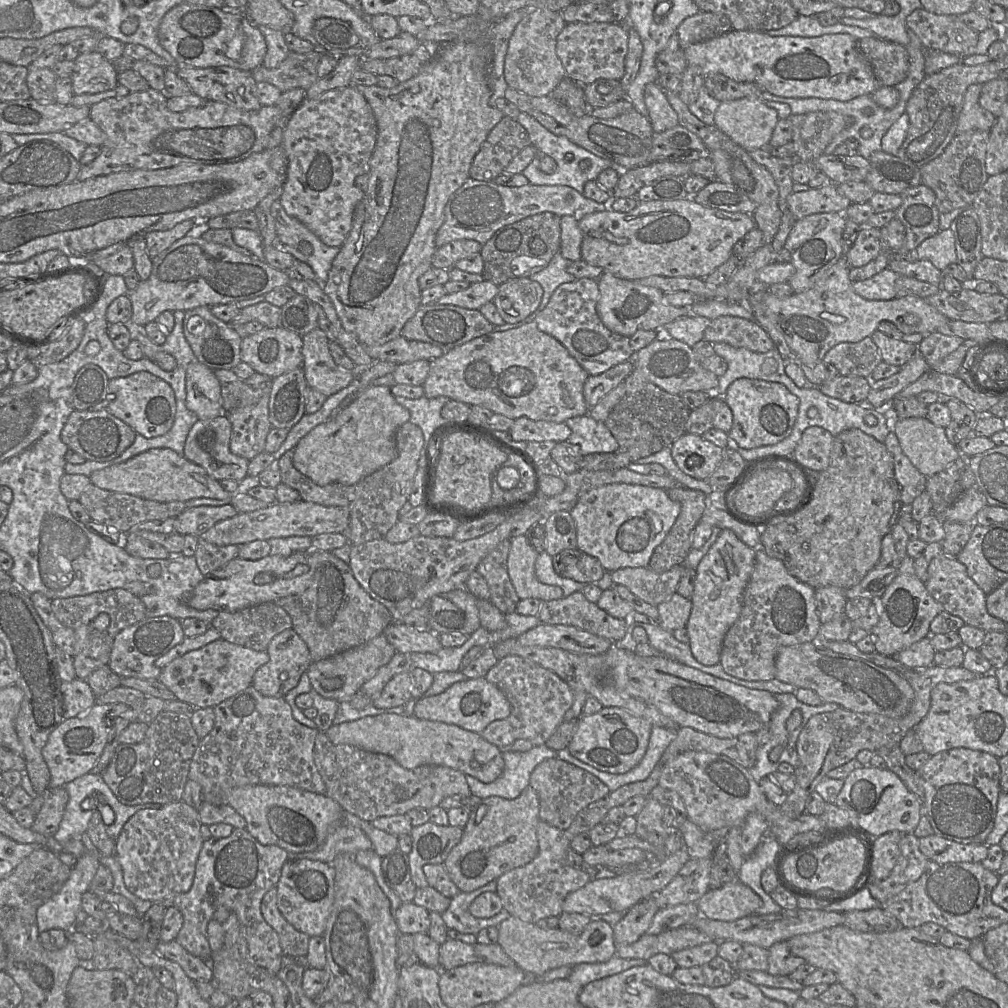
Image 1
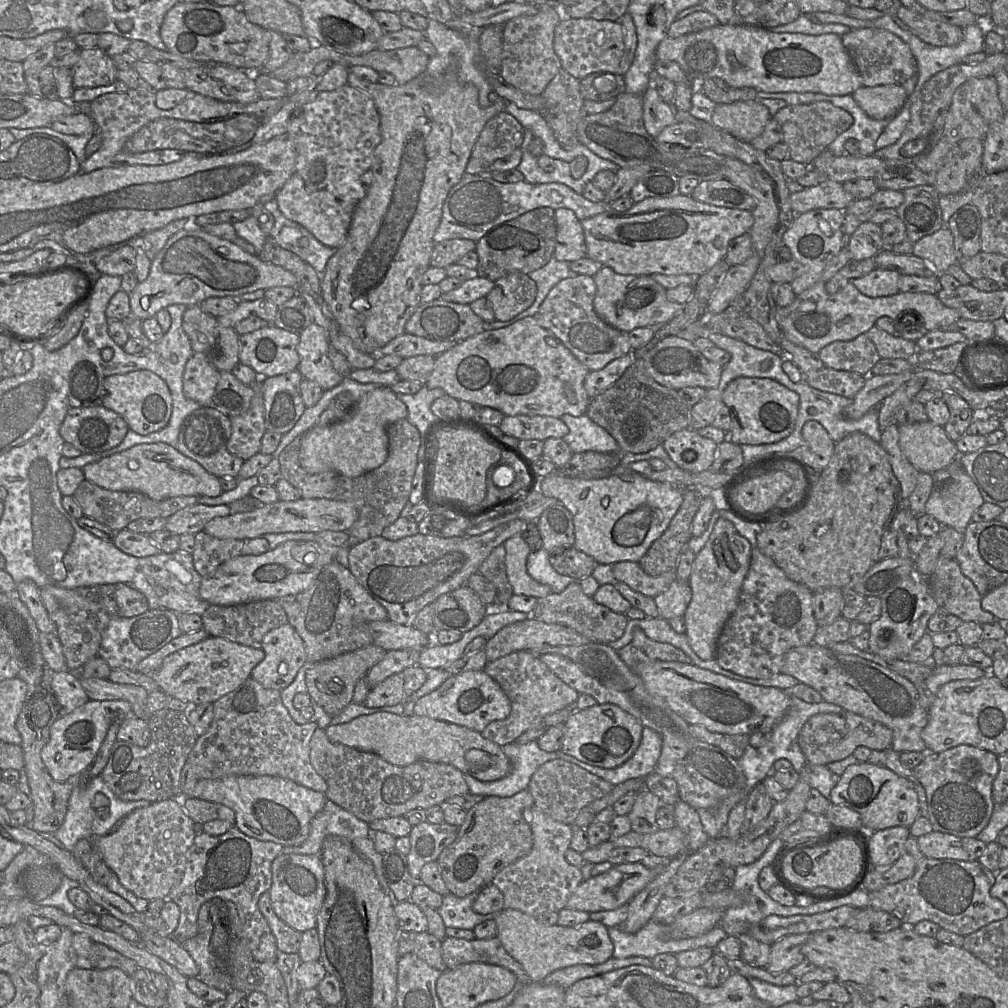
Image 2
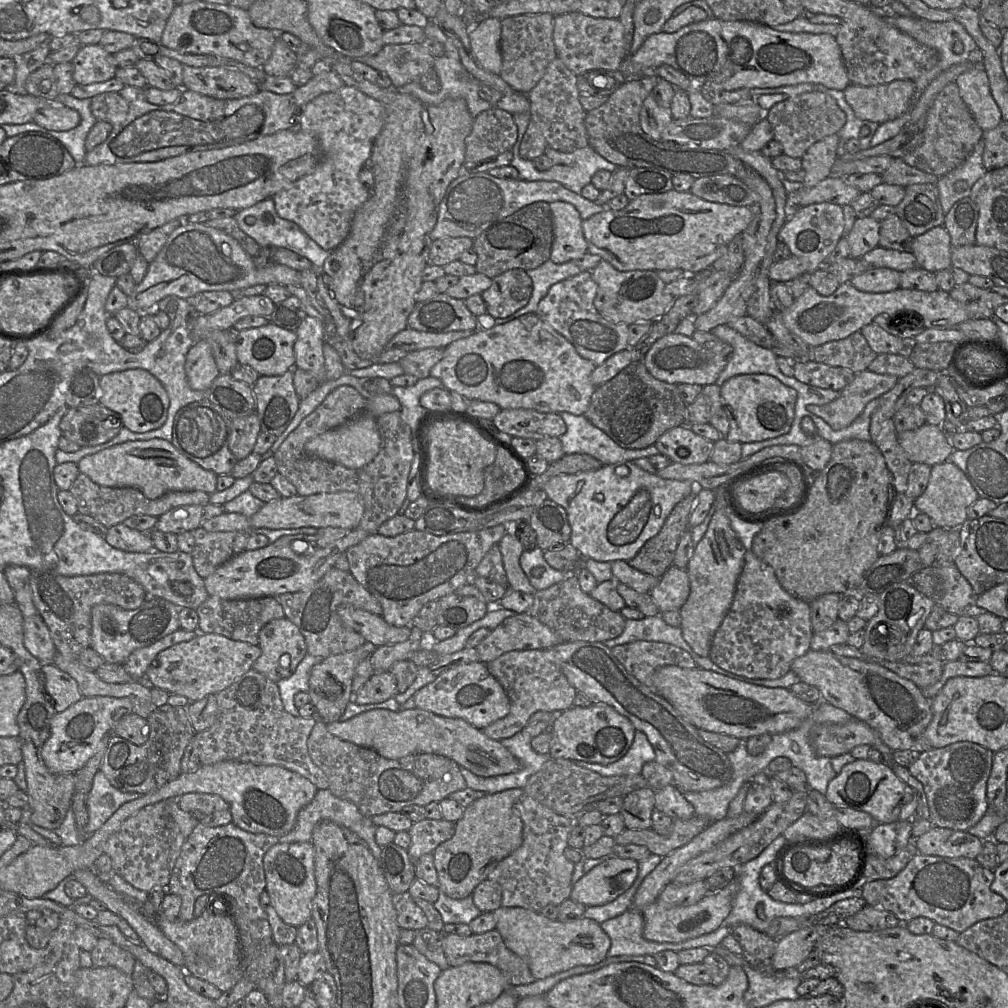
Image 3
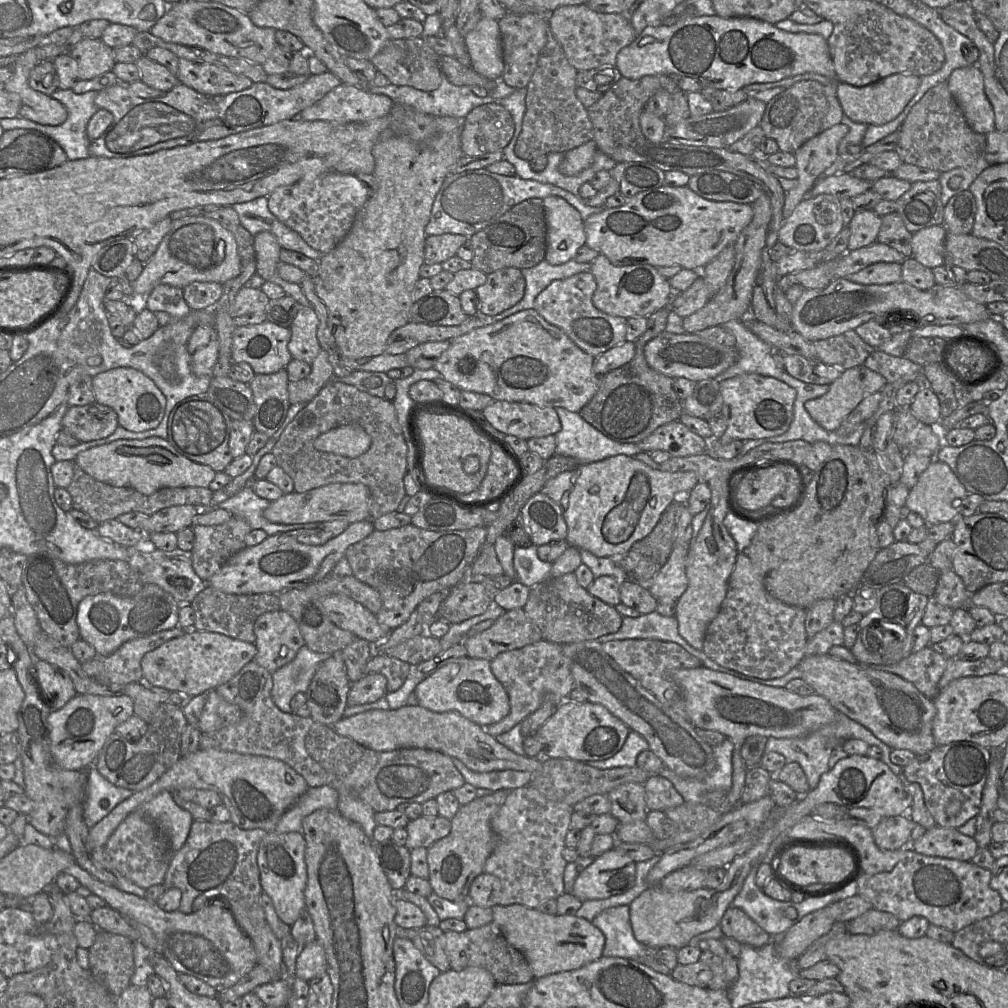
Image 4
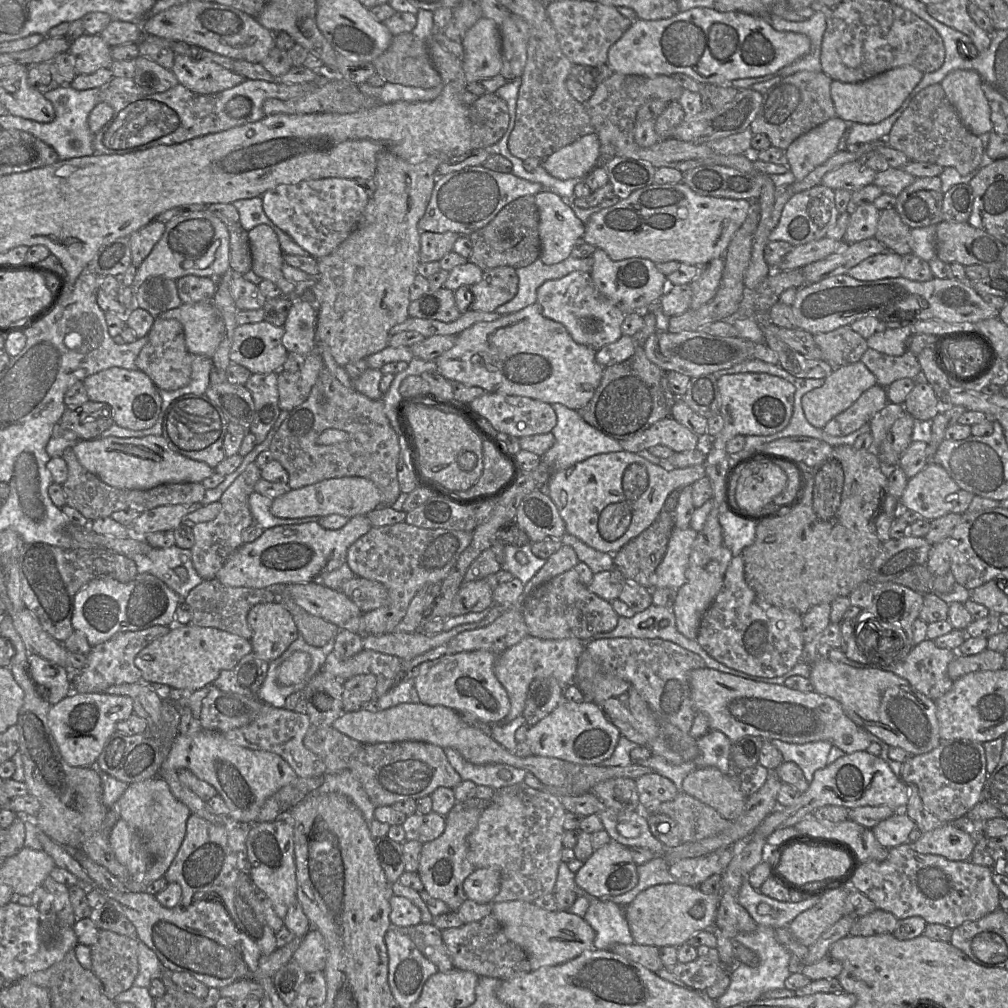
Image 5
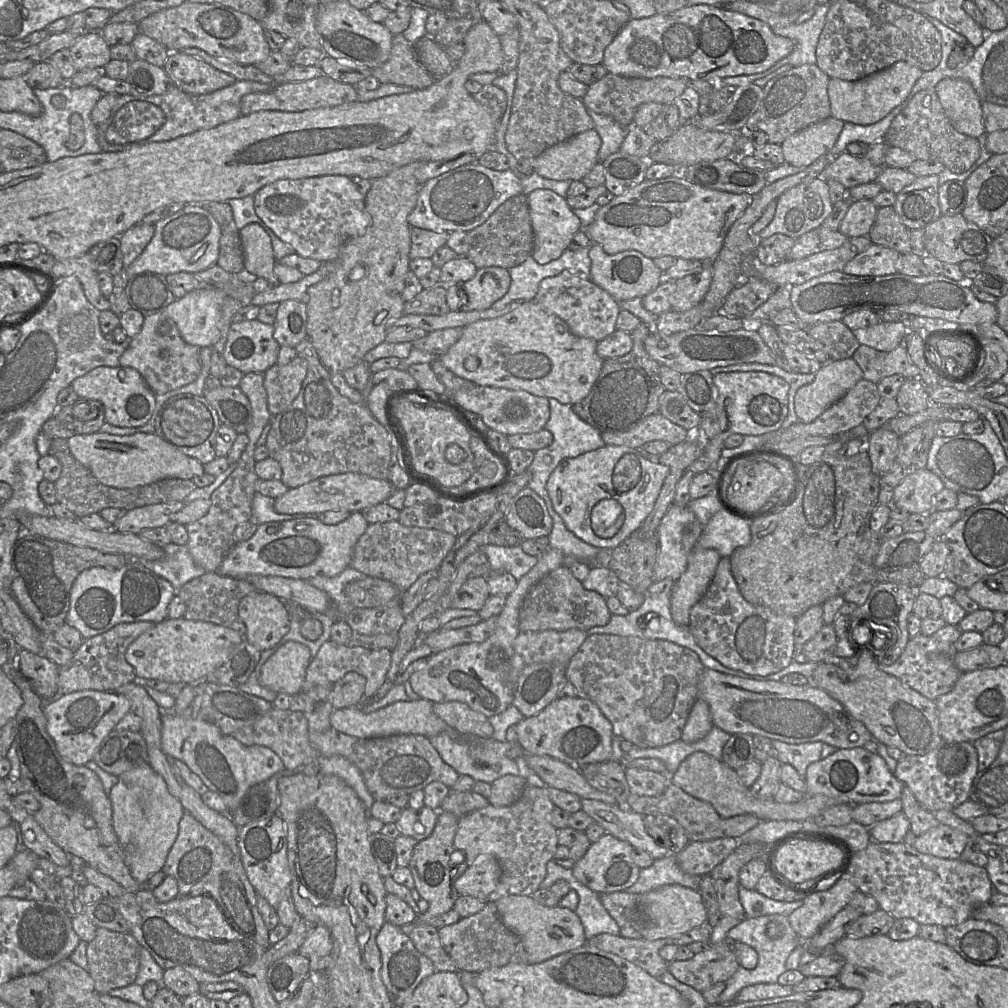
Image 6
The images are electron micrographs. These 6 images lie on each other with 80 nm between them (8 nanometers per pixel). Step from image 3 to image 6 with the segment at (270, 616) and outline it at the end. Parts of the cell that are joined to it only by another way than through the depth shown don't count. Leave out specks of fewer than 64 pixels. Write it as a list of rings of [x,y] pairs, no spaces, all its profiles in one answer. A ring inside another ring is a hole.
[[[206,572],[204,575],[184,584],[177,591],[177,595],[186,605],[185,619],[228,627],[245,637],[246,626],[239,617],[238,607],[242,598],[256,591],[258,590],[246,580],[222,576],[218,572]]]

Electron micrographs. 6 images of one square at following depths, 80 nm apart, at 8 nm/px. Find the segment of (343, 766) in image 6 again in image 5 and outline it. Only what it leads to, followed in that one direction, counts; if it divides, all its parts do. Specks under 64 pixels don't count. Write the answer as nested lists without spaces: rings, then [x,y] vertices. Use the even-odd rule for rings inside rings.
[[[348,770],[325,773],[323,784],[315,792],[336,792],[346,796],[363,814],[367,824],[374,818],[375,806],[369,799],[359,780]]]

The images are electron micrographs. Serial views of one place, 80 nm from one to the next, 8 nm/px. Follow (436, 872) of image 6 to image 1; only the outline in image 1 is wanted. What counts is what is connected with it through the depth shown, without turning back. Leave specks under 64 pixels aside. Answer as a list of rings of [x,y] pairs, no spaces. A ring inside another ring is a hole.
[[[529,785],[515,799],[490,796],[469,810],[462,838],[443,863],[461,892],[471,892],[497,880],[502,874],[529,863],[538,853],[539,800]]]

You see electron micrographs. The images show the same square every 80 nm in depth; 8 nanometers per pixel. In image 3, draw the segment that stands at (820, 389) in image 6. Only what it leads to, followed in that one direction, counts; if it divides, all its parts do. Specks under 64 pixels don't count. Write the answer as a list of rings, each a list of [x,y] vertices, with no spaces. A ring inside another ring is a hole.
[[[869,370],[855,373],[854,379],[839,391],[836,399],[824,405],[808,405],[807,410],[823,419],[832,429],[843,429],[861,415],[871,400],[891,390],[898,379]]]

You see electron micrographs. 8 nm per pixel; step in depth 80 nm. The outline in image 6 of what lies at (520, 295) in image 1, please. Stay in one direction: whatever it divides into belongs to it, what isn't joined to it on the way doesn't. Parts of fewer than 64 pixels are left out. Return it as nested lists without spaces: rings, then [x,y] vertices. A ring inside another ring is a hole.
[[[484,267],[477,270],[475,276],[463,283],[467,302],[462,311],[484,310],[508,292],[511,284],[509,270],[502,267]]]

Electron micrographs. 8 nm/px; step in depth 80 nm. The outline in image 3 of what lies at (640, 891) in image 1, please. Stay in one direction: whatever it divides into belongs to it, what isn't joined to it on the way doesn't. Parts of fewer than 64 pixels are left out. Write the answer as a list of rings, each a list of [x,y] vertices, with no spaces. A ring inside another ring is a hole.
[[[609,856],[574,883],[570,898],[586,907],[609,903],[629,889],[637,875],[636,860]]]

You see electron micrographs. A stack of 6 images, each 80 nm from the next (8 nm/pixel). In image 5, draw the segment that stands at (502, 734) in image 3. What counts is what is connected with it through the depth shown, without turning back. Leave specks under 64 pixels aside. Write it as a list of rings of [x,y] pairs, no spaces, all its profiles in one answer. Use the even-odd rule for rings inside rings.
[[[528,635],[499,654],[494,664],[494,674],[507,691],[511,703],[510,711],[502,722],[511,722],[522,715],[529,685],[535,678],[554,678],[563,687],[573,683],[585,643],[578,638],[541,639]]]

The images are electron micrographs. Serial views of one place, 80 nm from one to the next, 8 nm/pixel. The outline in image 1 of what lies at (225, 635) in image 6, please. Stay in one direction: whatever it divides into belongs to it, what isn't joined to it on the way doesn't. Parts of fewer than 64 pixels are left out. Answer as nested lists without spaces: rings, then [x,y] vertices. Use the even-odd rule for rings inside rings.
[[[221,638],[174,659],[162,668],[158,680],[170,689],[178,700],[189,703],[194,708],[214,707],[251,686],[257,669],[268,661],[267,651],[253,650]]]

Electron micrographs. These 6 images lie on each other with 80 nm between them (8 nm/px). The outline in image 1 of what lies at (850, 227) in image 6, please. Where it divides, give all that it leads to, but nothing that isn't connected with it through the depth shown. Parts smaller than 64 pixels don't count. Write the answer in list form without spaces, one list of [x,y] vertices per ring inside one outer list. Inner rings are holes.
[[[864,227],[846,254],[851,268],[862,267],[874,260],[881,253],[881,233],[878,228]]]

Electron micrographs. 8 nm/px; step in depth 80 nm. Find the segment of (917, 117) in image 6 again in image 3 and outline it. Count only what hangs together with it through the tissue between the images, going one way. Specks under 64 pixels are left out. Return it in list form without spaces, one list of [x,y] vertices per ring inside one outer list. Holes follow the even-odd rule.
[[[952,82],[941,90],[928,111],[923,142],[903,156],[902,160],[919,170],[941,177],[962,164],[980,140],[984,140],[984,131],[962,100],[957,84]]]

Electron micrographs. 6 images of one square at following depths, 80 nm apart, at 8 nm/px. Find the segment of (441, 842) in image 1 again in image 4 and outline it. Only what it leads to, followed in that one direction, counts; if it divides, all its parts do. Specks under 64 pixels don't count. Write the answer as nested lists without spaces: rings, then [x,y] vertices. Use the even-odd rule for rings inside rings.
[[[420,816],[409,820],[405,827],[408,837],[405,846],[412,850],[416,847],[428,848],[434,842],[450,833],[451,821],[442,816]]]

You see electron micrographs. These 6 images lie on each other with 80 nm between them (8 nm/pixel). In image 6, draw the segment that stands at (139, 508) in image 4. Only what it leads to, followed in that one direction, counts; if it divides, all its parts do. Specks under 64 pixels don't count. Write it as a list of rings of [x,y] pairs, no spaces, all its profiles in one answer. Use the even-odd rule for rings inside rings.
[[[51,439],[49,454],[61,464],[61,474],[54,482],[57,502],[72,511],[78,518],[99,513],[105,508],[132,510],[152,504],[184,501],[197,487],[190,479],[168,478],[135,488],[118,489],[100,483],[87,468],[79,463],[71,454],[67,439]]]

